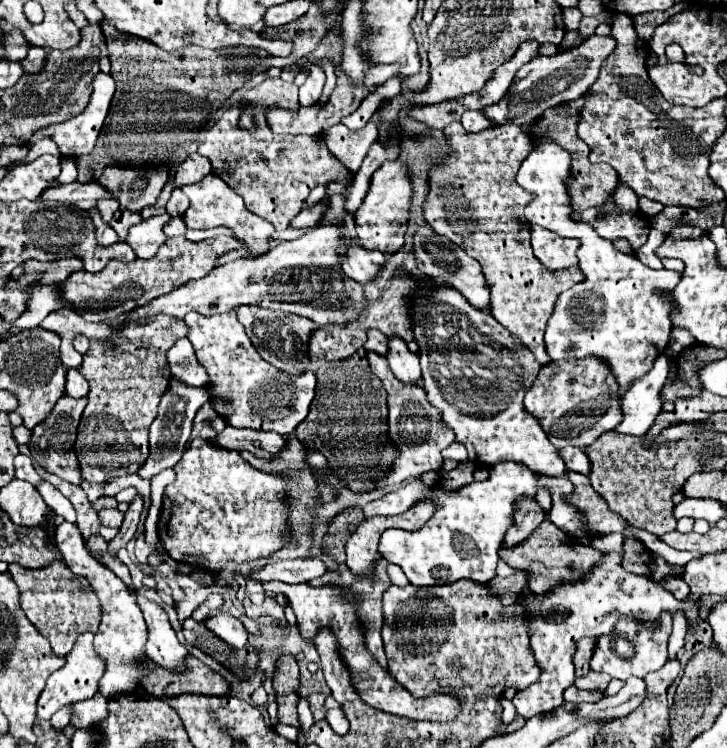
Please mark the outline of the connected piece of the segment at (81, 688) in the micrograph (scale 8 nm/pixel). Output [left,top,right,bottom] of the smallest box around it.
[38,632,104,720]

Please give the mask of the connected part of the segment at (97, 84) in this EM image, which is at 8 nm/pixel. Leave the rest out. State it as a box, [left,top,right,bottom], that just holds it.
[26,72,114,158]

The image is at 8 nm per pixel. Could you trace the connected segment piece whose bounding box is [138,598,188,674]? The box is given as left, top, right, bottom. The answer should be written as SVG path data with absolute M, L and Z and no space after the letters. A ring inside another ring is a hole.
M138 598L138 606L148 626L148 642L146 642L148 658L168 672L182 674L186 670L188 650L178 642L166 612L156 602L146 598Z

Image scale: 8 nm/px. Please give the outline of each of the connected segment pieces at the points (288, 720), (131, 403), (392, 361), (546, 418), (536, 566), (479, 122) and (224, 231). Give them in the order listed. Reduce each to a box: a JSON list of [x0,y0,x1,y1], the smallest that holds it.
[[278,696,300,728],[40,308,188,482],[388,336,420,384],[524,358,622,450],[498,520,604,596],[460,112,496,132],[185,227,234,242]]

